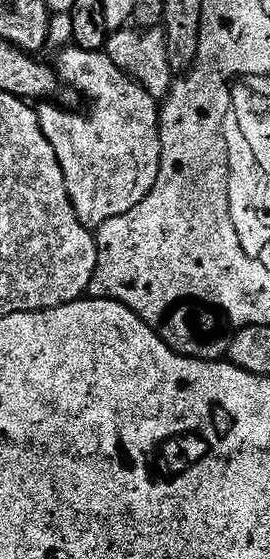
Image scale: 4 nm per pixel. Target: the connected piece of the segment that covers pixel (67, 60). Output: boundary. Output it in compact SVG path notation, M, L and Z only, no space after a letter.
M67 47L60 53L58 72L65 86L77 89L92 106L85 117L75 117L64 109L55 109L52 103L39 106L40 126L58 155L58 167L62 167L62 179L66 179L66 191L78 219L90 230L99 229L102 223L126 215L150 195L160 170L160 111L157 98L141 89L127 73L123 73L108 58L107 52L82 51Z

